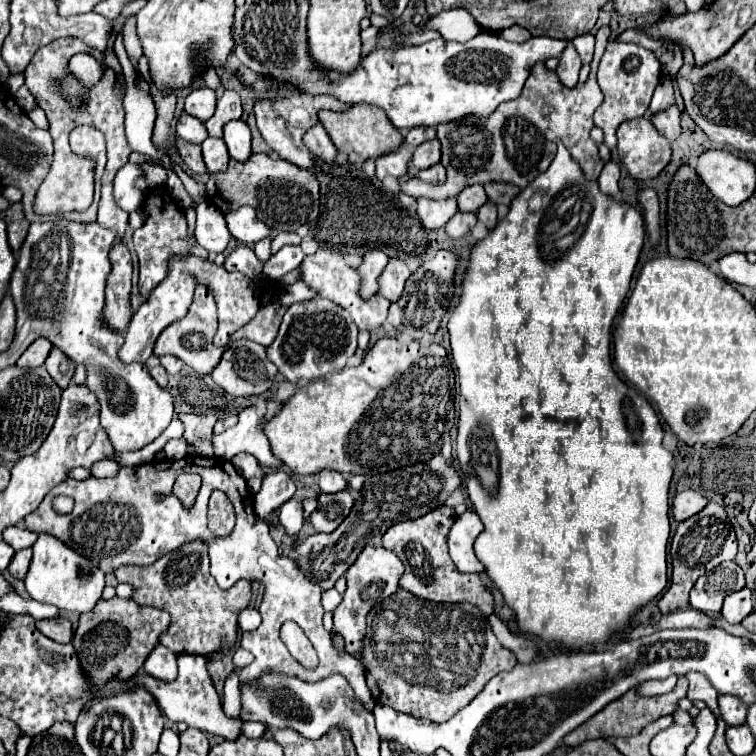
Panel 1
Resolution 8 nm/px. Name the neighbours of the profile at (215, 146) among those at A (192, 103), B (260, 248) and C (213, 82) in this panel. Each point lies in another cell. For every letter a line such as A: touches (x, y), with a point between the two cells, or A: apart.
A: apart
B: apart
C: apart

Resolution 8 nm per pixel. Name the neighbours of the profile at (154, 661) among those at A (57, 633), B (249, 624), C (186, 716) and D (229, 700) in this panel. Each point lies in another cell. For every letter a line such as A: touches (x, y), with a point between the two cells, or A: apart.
A: apart
B: apart
C: touches (163, 679)
D: apart

